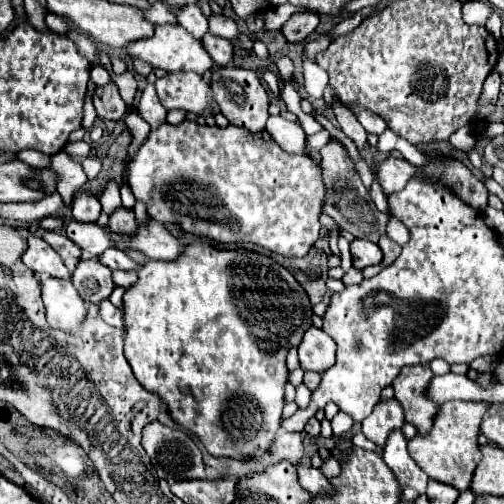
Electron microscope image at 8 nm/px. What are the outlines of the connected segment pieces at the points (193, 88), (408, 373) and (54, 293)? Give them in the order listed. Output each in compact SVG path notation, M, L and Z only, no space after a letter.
M168 73L156 81L160 103L172 111L182 109L186 113L200 115L208 107L208 83L198 73Z
M412 365L402 369L392 383L394 397L404 407L406 421L414 423L418 433L424 433L430 429L432 417L438 411L438 407L430 405L430 401L426 401L424 397L426 385L430 383L432 375L434 373L430 371L428 365Z
M52 279L42 281L42 301L46 307L46 319L50 327L60 331L76 331L84 317L86 307L70 279Z

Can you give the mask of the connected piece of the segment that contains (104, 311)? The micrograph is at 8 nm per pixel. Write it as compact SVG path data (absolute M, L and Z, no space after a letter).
M106 299L106 301L100 303L100 317L102 317L106 323L122 329L122 310L116 307L116 305L112 305L110 299Z

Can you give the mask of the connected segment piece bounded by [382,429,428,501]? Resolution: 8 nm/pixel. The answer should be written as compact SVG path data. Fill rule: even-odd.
M400 429L390 431L382 457L384 457L386 465L394 471L398 481L402 483L402 501L414 501L418 495L426 493L428 475L408 455L406 437Z

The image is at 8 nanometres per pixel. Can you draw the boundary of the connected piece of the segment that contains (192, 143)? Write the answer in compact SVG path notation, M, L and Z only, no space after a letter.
M192 119L152 129L130 163L128 181L136 199L146 203L146 213L162 223L178 223L188 233L222 243L254 243L284 257L304 257L316 243L320 231L318 217L324 211L328 191L320 161L314 161L310 155L286 153L268 131L250 133L236 125L220 129L198 125Z

